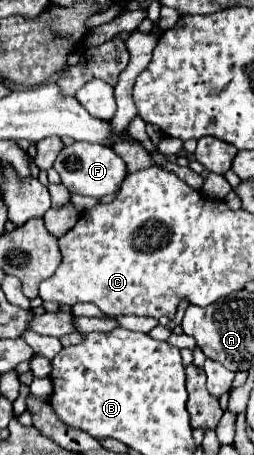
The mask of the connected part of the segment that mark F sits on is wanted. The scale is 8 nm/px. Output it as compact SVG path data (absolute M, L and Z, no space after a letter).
M74 142L72 146L64 146L64 150L58 154L54 162L54 170L60 174L62 184L72 192L72 194L82 194L82 196L108 196L116 194L128 176L124 160L108 146L104 144L92 144L92 142Z

